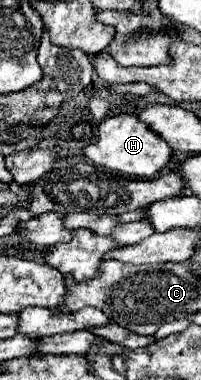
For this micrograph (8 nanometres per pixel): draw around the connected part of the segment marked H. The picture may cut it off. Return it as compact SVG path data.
M118 113L118 115L106 117L98 125L98 141L96 143L90 143L84 149L84 155L96 167L104 167L104 169L108 169L112 173L120 173L120 175L126 175L126 177L152 179L170 161L172 147L164 139L160 139L158 135L154 135L154 131L148 129L136 115Z

